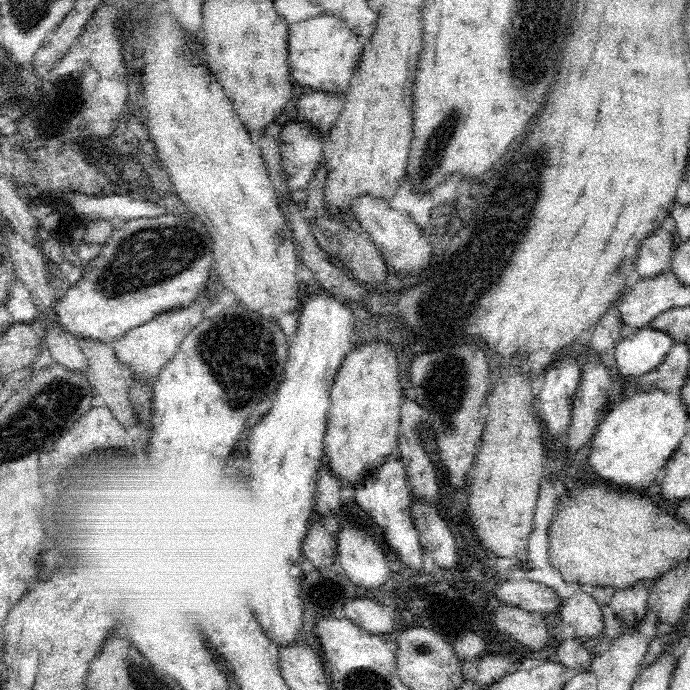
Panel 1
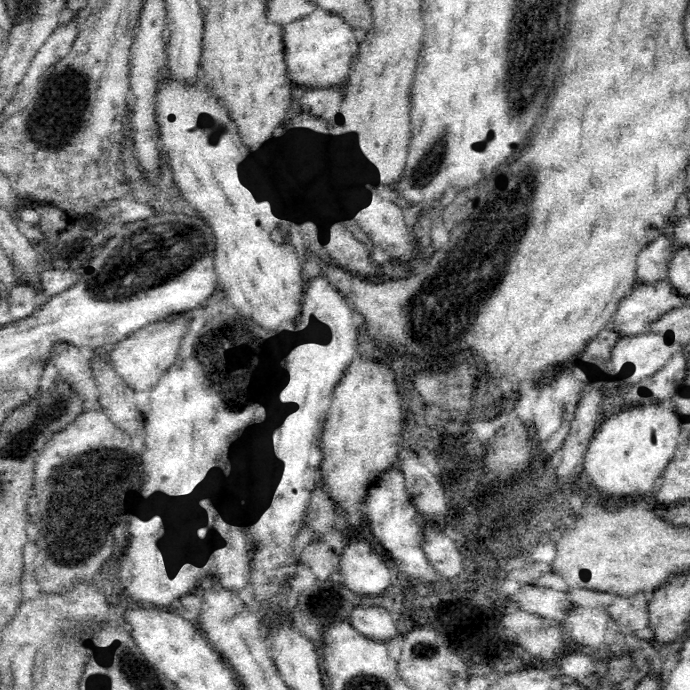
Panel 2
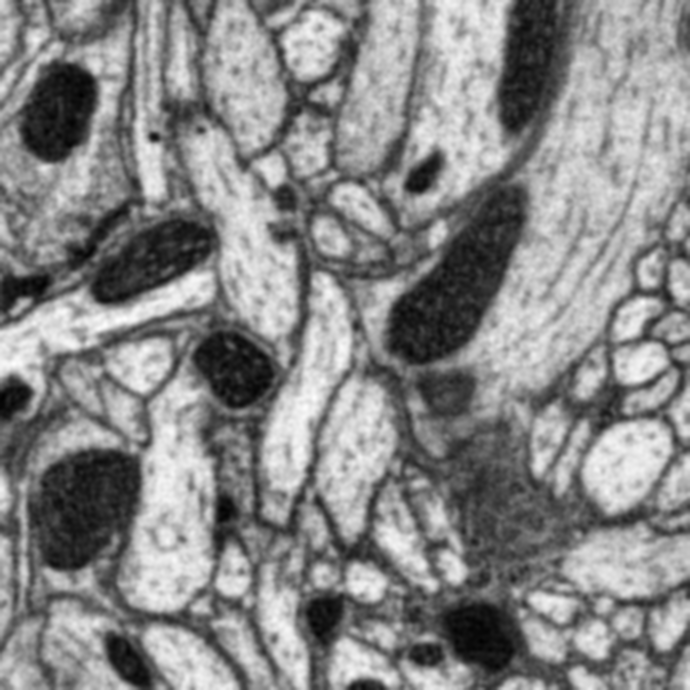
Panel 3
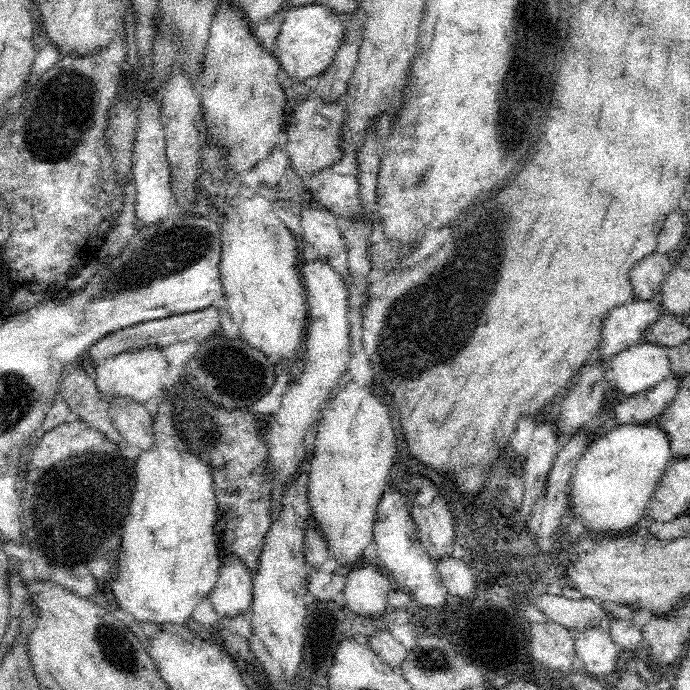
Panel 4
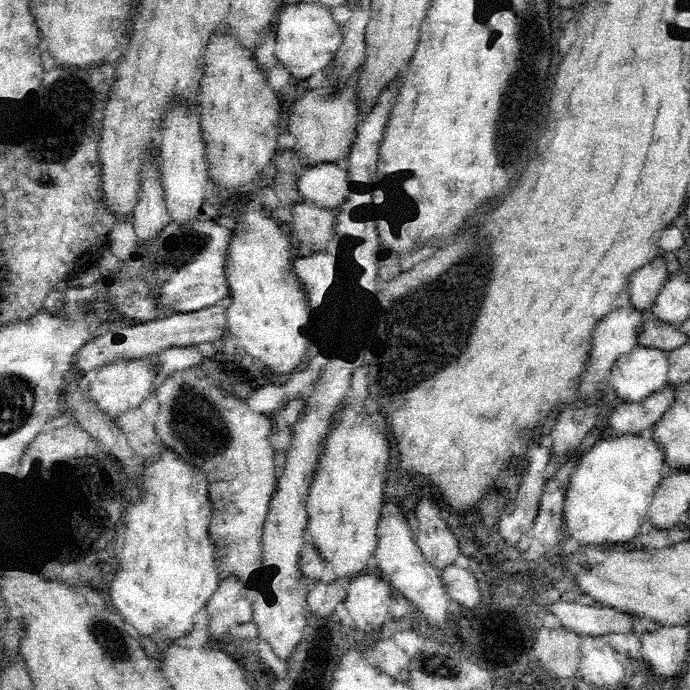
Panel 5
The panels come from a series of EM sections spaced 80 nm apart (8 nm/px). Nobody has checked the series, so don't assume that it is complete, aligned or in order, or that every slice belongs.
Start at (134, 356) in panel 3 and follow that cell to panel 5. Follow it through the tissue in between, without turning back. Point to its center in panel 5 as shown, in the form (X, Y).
(123, 384)

